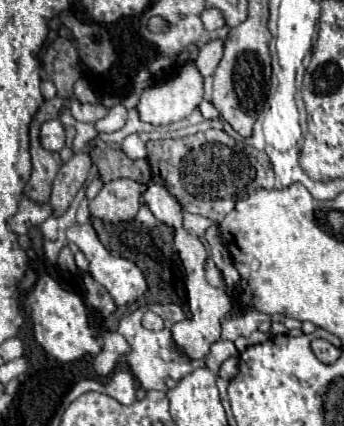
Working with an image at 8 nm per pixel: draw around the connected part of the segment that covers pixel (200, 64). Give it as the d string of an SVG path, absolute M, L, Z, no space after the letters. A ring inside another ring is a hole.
M211 40L211 42L207 42L207 44L201 48L199 56L195 58L195 66L197 66L197 70L203 74L203 78L213 76L217 64L219 64L219 60L221 60L221 56L223 56L223 42L221 42L221 40Z

